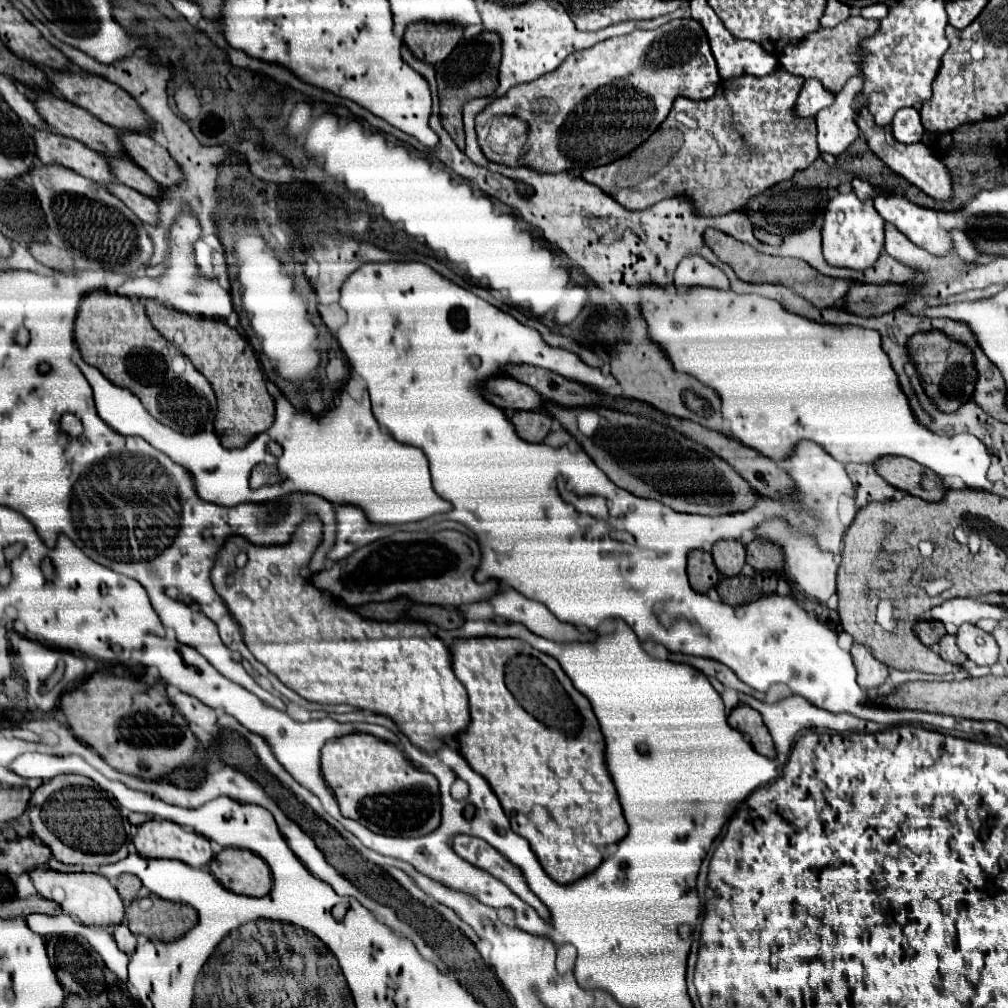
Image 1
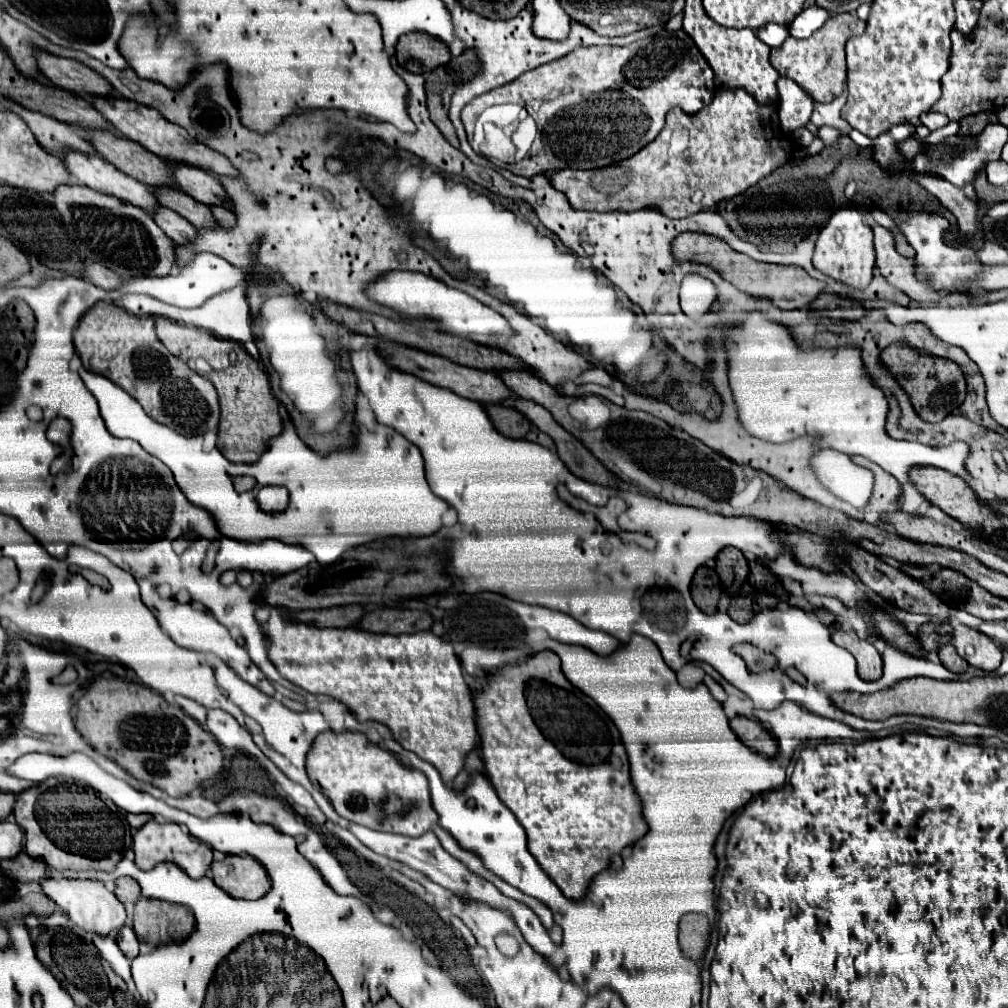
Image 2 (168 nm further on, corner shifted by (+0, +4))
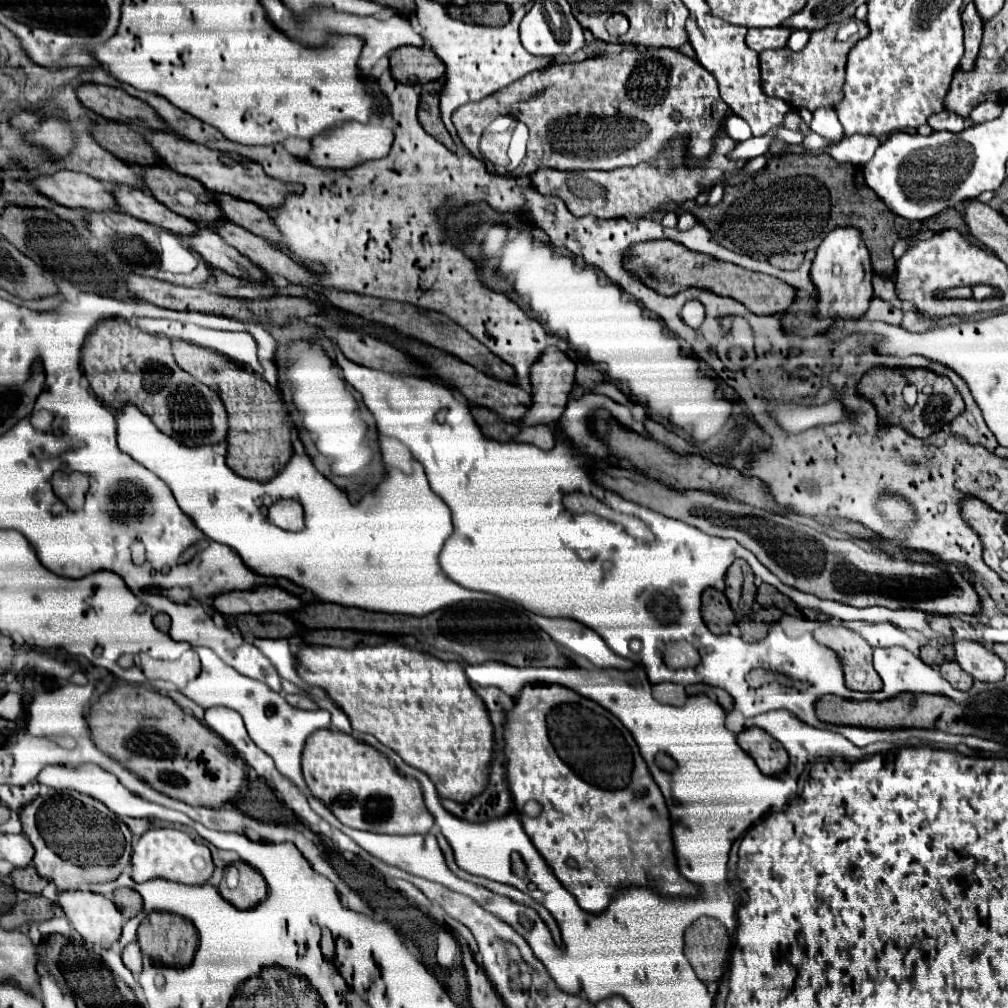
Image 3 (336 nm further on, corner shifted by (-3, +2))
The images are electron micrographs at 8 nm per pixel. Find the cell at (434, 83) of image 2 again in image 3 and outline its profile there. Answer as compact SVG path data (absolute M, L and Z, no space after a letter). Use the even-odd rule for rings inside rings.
M432 81L420 87L420 107L418 107L418 121L438 143L446 145L452 153L456 153L456 143L452 141L450 133L446 131L440 111L438 111L438 97L440 97L440 83Z

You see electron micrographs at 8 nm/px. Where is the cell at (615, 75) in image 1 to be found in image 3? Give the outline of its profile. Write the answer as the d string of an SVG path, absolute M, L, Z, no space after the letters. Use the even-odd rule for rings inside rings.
M624 49L618 55L602 55L580 63L550 65L542 71L514 81L502 91L488 95L478 103L466 103L452 113L452 123L464 147L478 159L478 141L488 123L498 115L512 115L528 127L528 149L514 175L530 175L540 165L554 169L616 169L622 165L648 163L658 167L658 155L676 137L686 139L686 167L694 169L700 161L706 161L714 151L714 137L720 131L722 121L730 113L728 105L718 95L716 79L702 69L694 59L682 55L676 49Z

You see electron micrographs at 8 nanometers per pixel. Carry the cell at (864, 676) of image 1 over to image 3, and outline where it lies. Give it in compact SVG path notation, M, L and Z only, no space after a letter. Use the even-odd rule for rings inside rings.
M822 625L814 631L814 637L840 657L848 689L866 693L882 689L882 679L872 667L872 647L858 633L846 627Z

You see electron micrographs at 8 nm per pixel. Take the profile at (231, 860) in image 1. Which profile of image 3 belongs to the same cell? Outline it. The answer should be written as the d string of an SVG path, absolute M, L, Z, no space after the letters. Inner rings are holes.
M236 863L240 871L240 883L236 889L228 889L226 881L222 879L218 891L220 895L238 909L252 909L266 897L266 881L264 877L246 863Z

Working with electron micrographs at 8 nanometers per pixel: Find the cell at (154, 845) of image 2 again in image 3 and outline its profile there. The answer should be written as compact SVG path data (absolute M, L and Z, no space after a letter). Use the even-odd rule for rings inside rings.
M148 829L134 845L132 851L132 879L144 883L150 879L166 879L184 885L204 885L214 871L210 849L202 843L196 843L178 829Z

